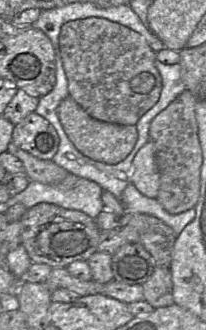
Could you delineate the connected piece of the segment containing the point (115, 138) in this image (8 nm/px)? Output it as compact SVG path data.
M70 95L64 98L57 114L61 125L80 153L105 164L114 165L123 161L133 150L138 139L135 125L119 125L92 118Z

